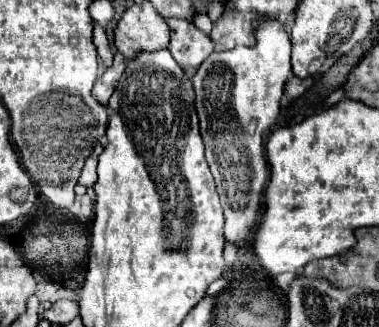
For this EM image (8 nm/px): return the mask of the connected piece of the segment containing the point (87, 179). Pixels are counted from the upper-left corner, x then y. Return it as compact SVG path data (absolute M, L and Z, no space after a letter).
M98 143L96 147L94 147L94 151L90 153L90 157L86 159L86 163L84 163L84 167L82 167L82 173L80 173L80 185L84 185L84 187L92 187L94 183L96 183L96 163L98 163L98 155L102 153L102 145Z

